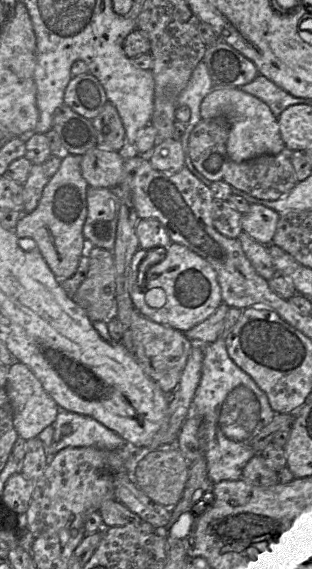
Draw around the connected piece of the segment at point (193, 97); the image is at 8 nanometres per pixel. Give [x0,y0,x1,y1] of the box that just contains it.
[177,60,214,124]

